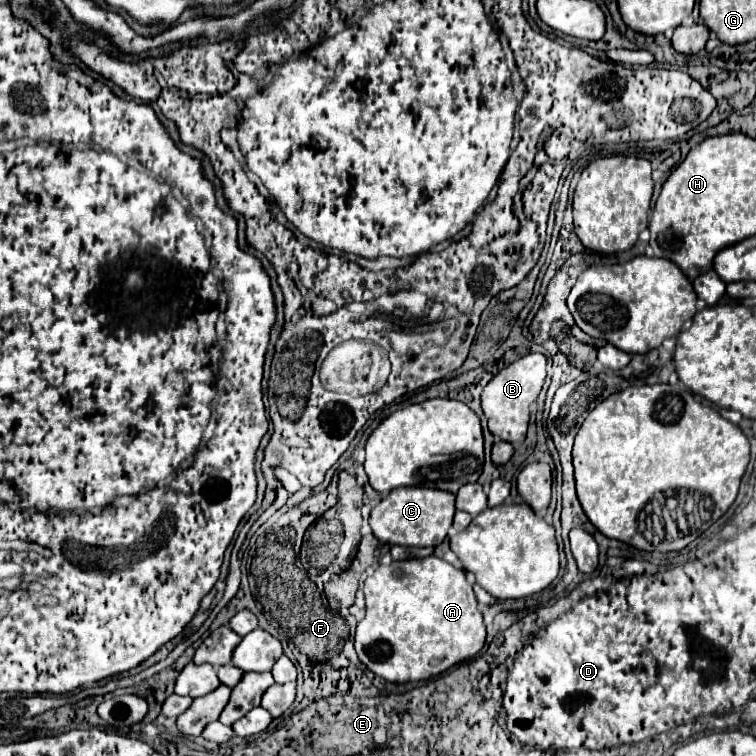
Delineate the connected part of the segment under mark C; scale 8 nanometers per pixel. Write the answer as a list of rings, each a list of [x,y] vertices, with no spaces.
[[[396,488],[384,500],[380,500],[370,516],[368,524],[374,536],[386,544],[398,546],[438,546],[452,526],[454,518],[454,494],[432,488]]]

